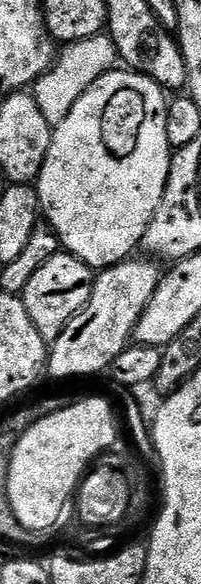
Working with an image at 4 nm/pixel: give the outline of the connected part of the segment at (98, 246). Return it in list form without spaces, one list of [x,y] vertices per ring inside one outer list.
[[[115,70],[105,72],[72,106],[68,118],[53,125],[48,154],[36,181],[40,212],[58,235],[59,245],[90,268],[111,268],[131,259],[164,198],[172,159],[167,103],[167,93],[152,78],[139,72]]]

